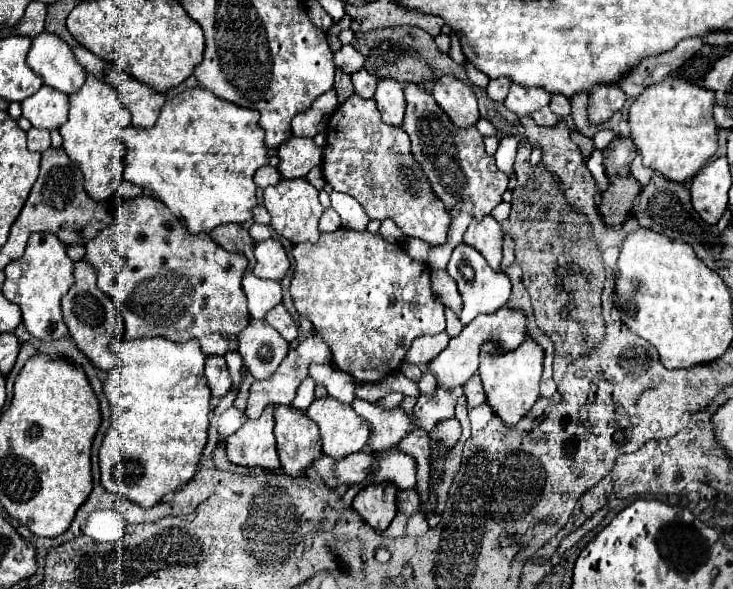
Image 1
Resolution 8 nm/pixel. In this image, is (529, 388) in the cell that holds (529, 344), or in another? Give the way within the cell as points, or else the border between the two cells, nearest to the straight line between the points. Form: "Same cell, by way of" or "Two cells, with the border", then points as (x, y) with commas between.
Same cell, by way of (522, 366)

